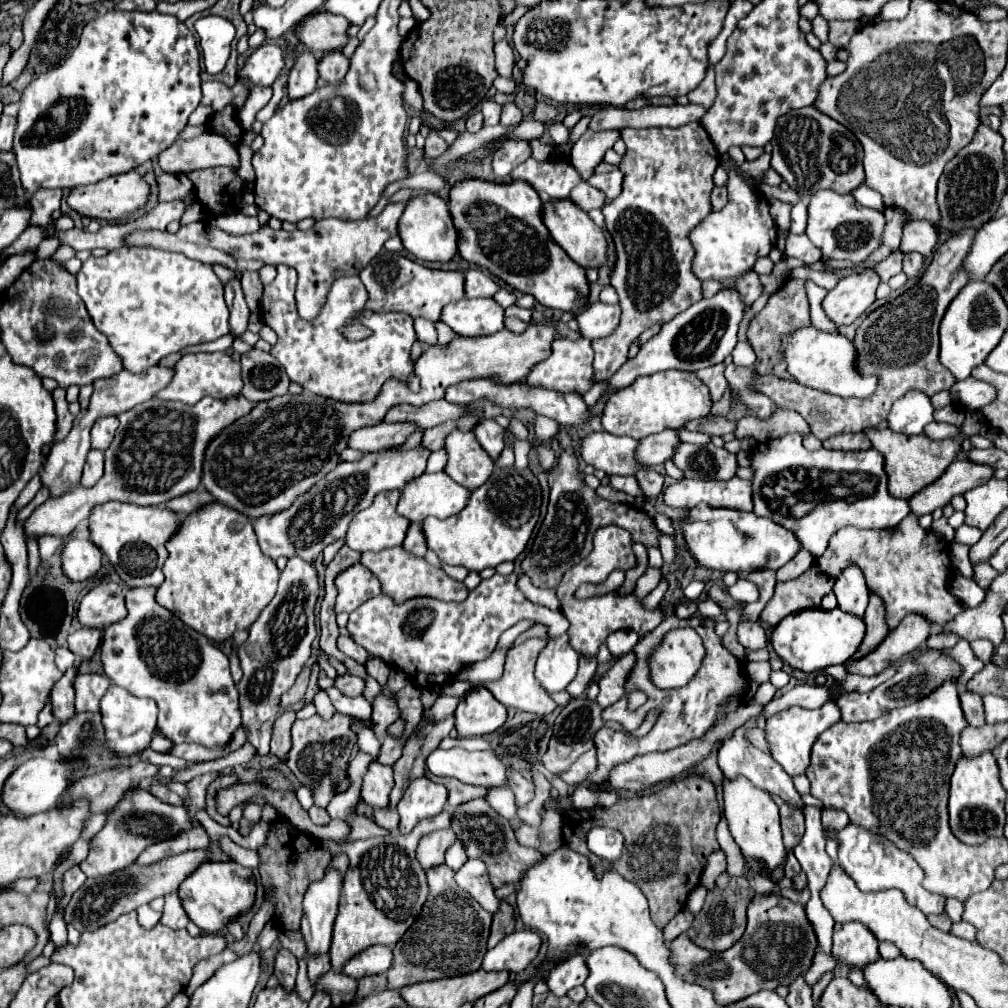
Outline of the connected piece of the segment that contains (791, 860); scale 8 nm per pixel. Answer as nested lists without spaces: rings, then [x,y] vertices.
[[[792,852],[788,854],[787,861],[784,867],[784,875],[793,878],[796,874],[802,871],[801,865]]]

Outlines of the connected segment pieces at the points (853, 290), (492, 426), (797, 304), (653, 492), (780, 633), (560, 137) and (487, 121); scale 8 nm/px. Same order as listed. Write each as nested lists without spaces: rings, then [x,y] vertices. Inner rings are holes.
[[[874,270],[844,276],[826,294],[822,306],[838,326],[852,324],[874,304],[878,284],[880,276]]]
[[[482,418],[476,428],[472,430],[476,440],[480,442],[480,446],[492,456],[498,458],[498,454],[504,450],[504,428],[500,428],[494,420],[490,418]]]
[[[786,280],[782,288],[768,298],[768,304],[754,316],[748,330],[748,342],[752,344],[756,352],[756,372],[758,374],[772,374],[778,378],[792,380],[788,376],[788,370],[784,368],[784,360],[780,360],[780,336],[788,336],[788,332],[794,332],[796,328],[810,326],[810,306],[806,298],[806,280]]]
[[[640,470],[636,472],[636,480],[648,500],[656,500],[664,490],[664,476],[654,470]]]
[[[840,608],[834,610],[802,610],[786,616],[772,632],[772,646],[774,652],[788,662],[790,666],[814,672],[822,670],[830,664],[844,664],[854,656],[858,646],[862,644],[866,634],[866,624],[860,616],[850,616],[850,612],[840,612]]]
[[[552,122],[552,124],[548,126],[548,132],[550,132],[552,140],[556,140],[556,144],[566,142],[566,140],[568,140],[568,134],[570,134],[570,130],[568,130],[562,122]]]
[[[486,98],[482,102],[482,116],[484,116],[484,126],[496,126],[500,122],[500,110],[502,106],[492,102],[490,98]]]

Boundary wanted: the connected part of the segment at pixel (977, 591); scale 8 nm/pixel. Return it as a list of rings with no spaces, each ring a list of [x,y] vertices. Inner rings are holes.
[[[960,574],[948,579],[948,588],[954,597],[971,608],[979,606],[984,600],[984,590],[973,580]]]

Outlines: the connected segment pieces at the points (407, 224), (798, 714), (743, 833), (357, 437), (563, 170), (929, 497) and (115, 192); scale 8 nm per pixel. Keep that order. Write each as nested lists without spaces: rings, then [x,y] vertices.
[[[424,192],[408,202],[404,216],[400,218],[400,224],[398,224],[398,234],[402,238],[404,248],[410,254],[414,254],[418,260],[444,264],[444,262],[450,262],[458,252],[458,232],[450,216],[448,202],[434,192]]]
[[[834,702],[824,704],[822,708],[816,710],[806,710],[806,708],[788,708],[782,710],[766,720],[766,738],[770,742],[772,758],[790,774],[804,774],[808,768],[808,758],[810,758],[810,748],[816,742],[816,738],[828,730],[832,724],[840,720],[840,708]]]
[[[736,776],[736,780],[724,778],[722,782],[724,794],[722,794],[722,808],[724,808],[724,818],[728,822],[730,834],[734,842],[740,846],[744,858],[748,860],[752,872],[760,872],[758,860],[764,860],[770,870],[774,870],[778,864],[786,860],[786,848],[782,842],[782,832],[780,832],[780,816],[778,816],[778,806],[774,804],[772,796],[760,788],[756,788],[748,778]]]
[[[382,422],[378,426],[368,426],[352,432],[350,436],[350,448],[362,450],[362,452],[380,452],[388,450],[392,446],[404,444],[406,438],[422,428],[416,428],[416,424],[388,424]]]
[[[528,158],[524,164],[516,166],[514,172],[510,172],[510,178],[524,180],[538,192],[546,192],[556,200],[568,198],[570,190],[582,182],[582,176],[568,160],[538,162],[534,158]]]
[[[954,460],[938,480],[916,492],[916,496],[908,498],[910,510],[916,516],[932,514],[936,508],[946,506],[952,496],[964,494],[976,484],[984,484],[992,474],[994,470],[990,466],[974,464],[968,460]]]
[[[136,170],[124,172],[120,176],[108,176],[108,180],[100,180],[100,184],[86,184],[72,190],[68,196],[68,204],[78,214],[98,218],[98,220],[120,220],[130,216],[134,210],[142,208],[150,198],[150,184]]]

